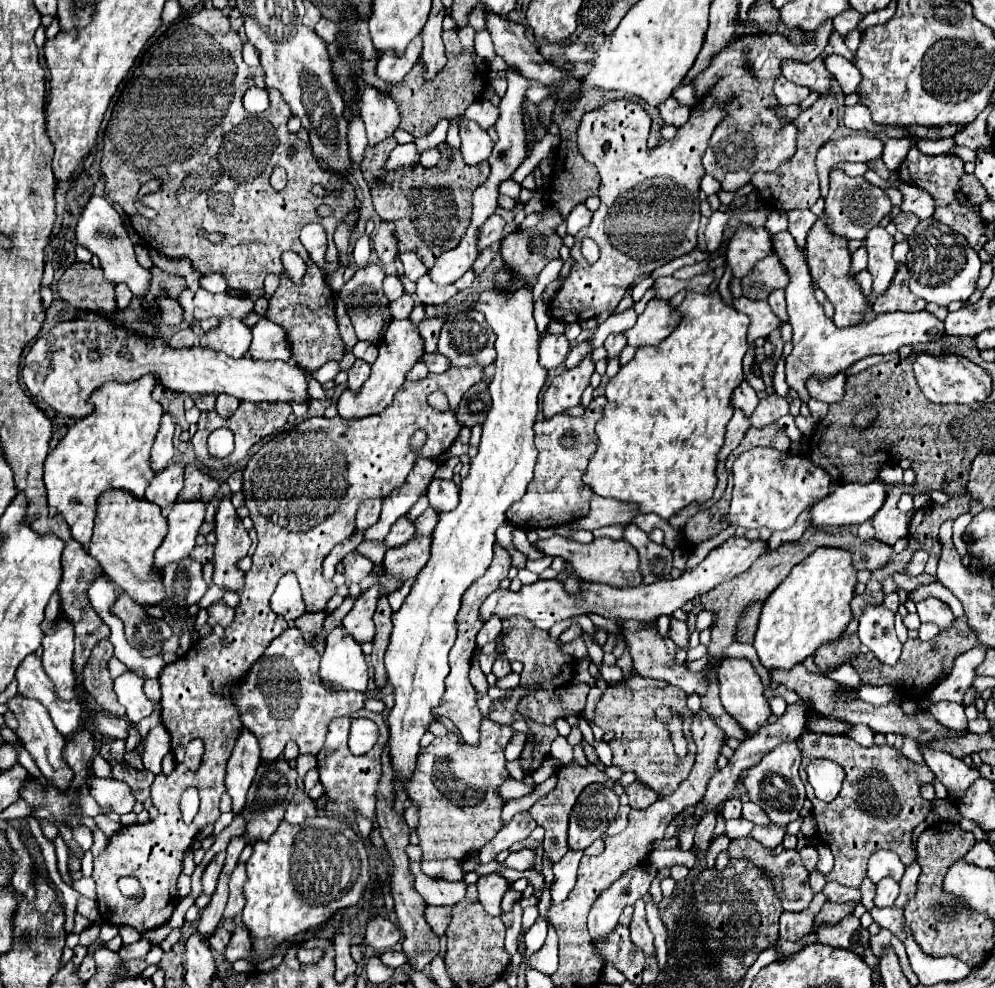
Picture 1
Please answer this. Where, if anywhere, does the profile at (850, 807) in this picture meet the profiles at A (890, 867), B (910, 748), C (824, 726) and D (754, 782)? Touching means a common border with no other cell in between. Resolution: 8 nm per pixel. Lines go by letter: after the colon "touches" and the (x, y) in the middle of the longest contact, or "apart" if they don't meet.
A: touches (884, 849)
B: touches (910, 759)
C: touches (825, 733)
D: touches (799, 768)

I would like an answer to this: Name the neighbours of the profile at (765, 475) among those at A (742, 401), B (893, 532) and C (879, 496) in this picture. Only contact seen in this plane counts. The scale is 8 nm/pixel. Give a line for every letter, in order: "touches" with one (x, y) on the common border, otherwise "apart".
A: apart
B: apart
C: touches (823, 498)

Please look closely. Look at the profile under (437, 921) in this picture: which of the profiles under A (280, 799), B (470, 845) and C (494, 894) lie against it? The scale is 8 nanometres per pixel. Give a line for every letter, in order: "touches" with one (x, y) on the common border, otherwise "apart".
A: apart
B: apart
C: apart

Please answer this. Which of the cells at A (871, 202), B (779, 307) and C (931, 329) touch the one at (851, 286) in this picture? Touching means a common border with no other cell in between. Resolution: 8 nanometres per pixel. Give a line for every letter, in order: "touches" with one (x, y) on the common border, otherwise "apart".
A: touches (831, 231)
B: apart
C: touches (850, 325)

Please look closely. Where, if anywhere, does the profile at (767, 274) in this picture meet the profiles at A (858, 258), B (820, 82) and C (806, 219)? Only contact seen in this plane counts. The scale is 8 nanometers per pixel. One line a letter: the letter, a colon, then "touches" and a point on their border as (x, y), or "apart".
A: apart
B: apart
C: apart

